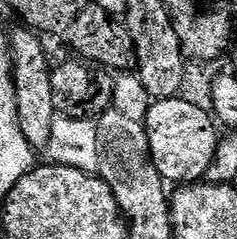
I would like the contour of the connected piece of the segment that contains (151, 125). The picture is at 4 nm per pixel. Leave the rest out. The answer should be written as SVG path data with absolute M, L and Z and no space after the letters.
M185 96L154 101L144 120L155 168L169 184L197 184L208 175L219 141L218 123L204 106L188 102Z

